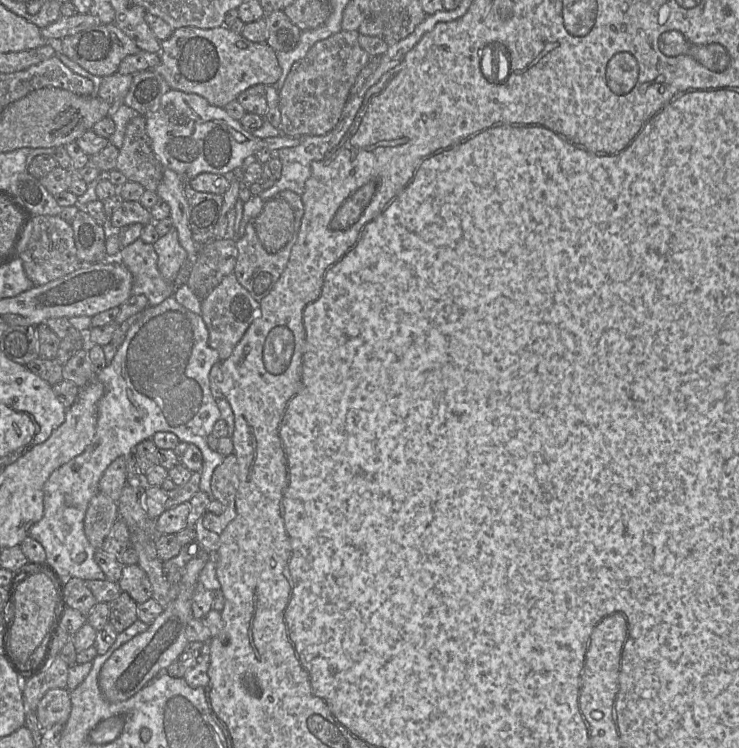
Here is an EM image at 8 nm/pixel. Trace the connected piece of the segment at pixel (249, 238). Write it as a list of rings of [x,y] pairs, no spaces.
[[[284,190],[279,192],[275,196],[287,201],[294,213],[294,229],[288,243],[276,253],[267,252],[257,236],[254,219],[251,219],[250,222],[247,224],[245,235],[236,241],[238,256],[233,274],[235,274],[237,281],[258,302],[260,302],[271,292],[278,279],[282,275],[283,271],[285,270],[290,258],[292,247],[297,241],[301,221],[304,215],[304,205],[300,195],[291,190]]]

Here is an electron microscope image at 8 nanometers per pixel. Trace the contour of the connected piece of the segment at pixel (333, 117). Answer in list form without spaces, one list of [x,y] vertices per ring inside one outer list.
[[[342,30],[315,43],[302,59],[292,65],[279,90],[279,130],[283,135],[321,136],[337,125],[357,75],[370,60],[359,44],[359,36],[358,30]]]

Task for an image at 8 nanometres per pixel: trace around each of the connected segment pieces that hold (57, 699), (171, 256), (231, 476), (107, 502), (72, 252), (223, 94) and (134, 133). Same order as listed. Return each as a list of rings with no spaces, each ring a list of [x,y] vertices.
[[[67,689],[48,690],[36,709],[37,720],[43,731],[55,724],[65,725],[70,713],[71,699]]]
[[[173,226],[153,244],[158,256],[158,270],[169,283],[174,283],[181,267],[187,261],[187,252],[180,245],[178,232]]]
[[[234,454],[225,457],[224,461],[215,468],[211,478],[211,490],[215,500],[223,505],[223,512],[219,515],[205,513],[203,515],[204,527],[215,532],[219,536],[222,534],[227,525],[236,517],[236,494],[239,487],[239,465]]]
[[[100,491],[90,500],[85,518],[84,532],[96,550],[102,550],[105,538],[119,519],[118,503]]]
[[[34,216],[27,225],[17,250],[27,277],[35,286],[71,274],[79,268],[72,225],[60,216]]]
[[[224,25],[201,29],[182,27],[161,41],[160,62],[152,70],[160,74],[171,89],[198,94],[211,105],[223,108],[251,86],[274,86],[281,76],[276,51],[266,42],[254,43]]]
[[[132,118],[125,130],[124,140],[116,162],[128,181],[141,184],[145,190],[156,192],[163,178],[164,167],[156,157],[146,133],[146,118]]]

